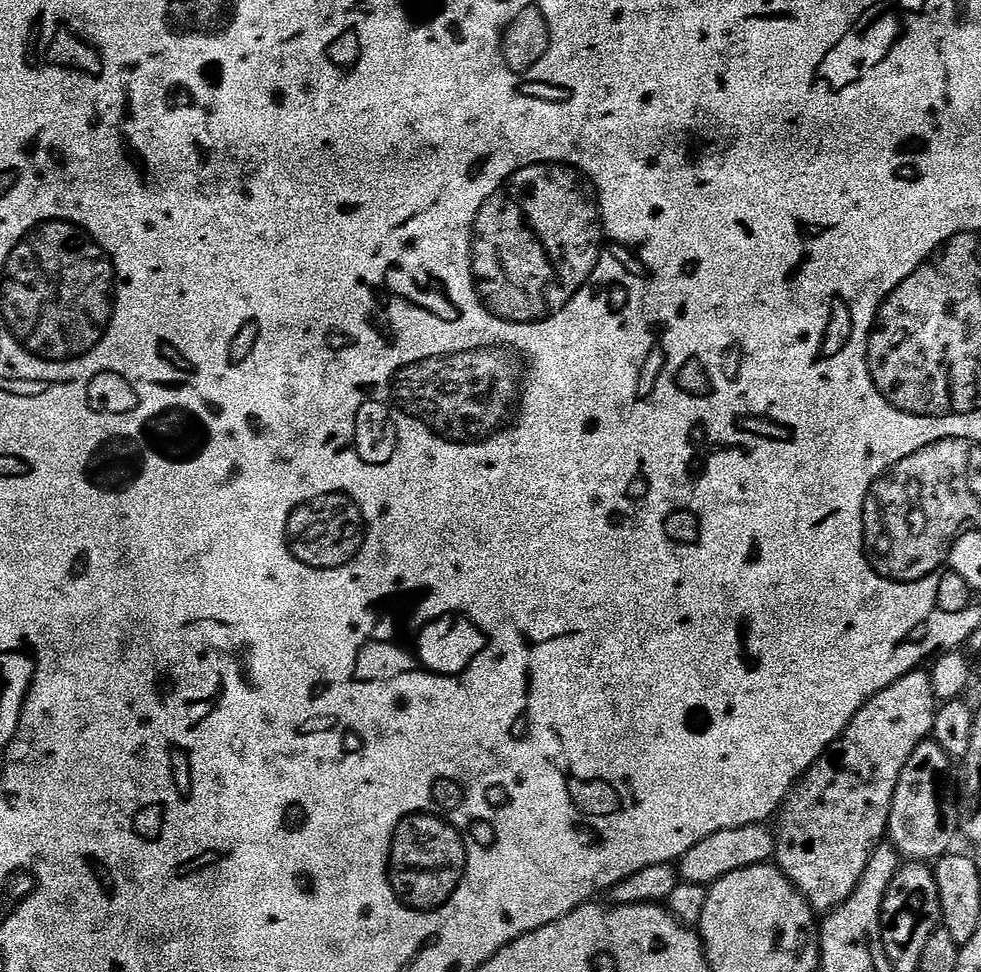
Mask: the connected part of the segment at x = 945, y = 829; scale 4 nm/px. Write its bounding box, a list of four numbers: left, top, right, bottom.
[887,738,958,862]

